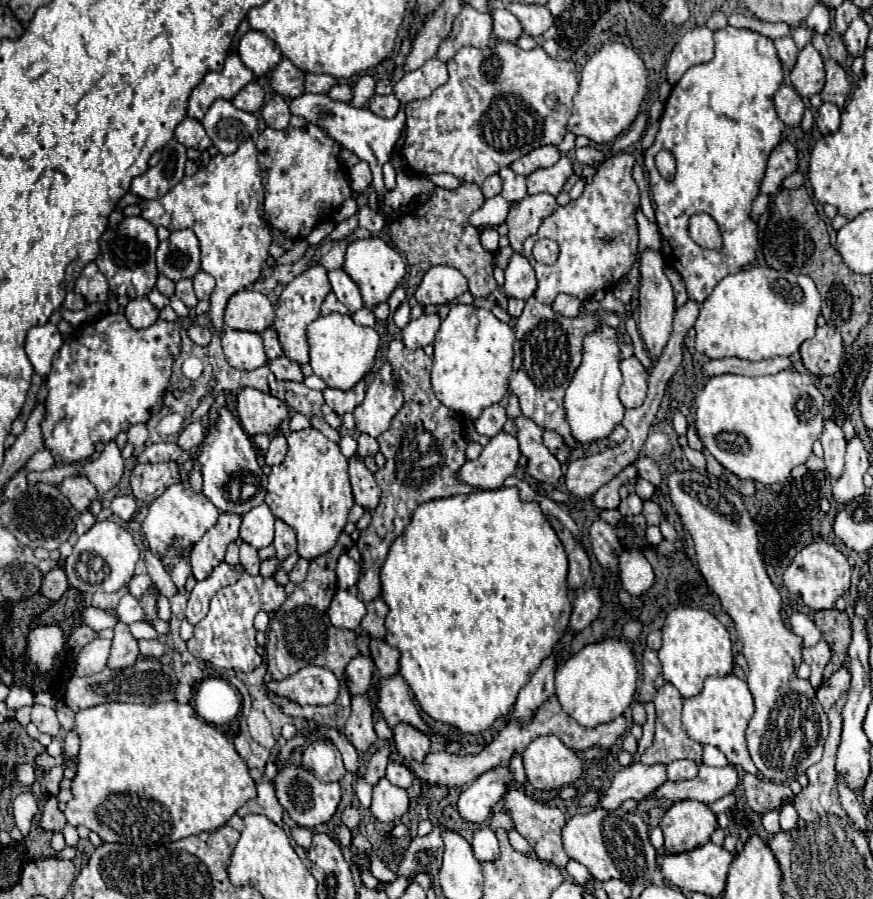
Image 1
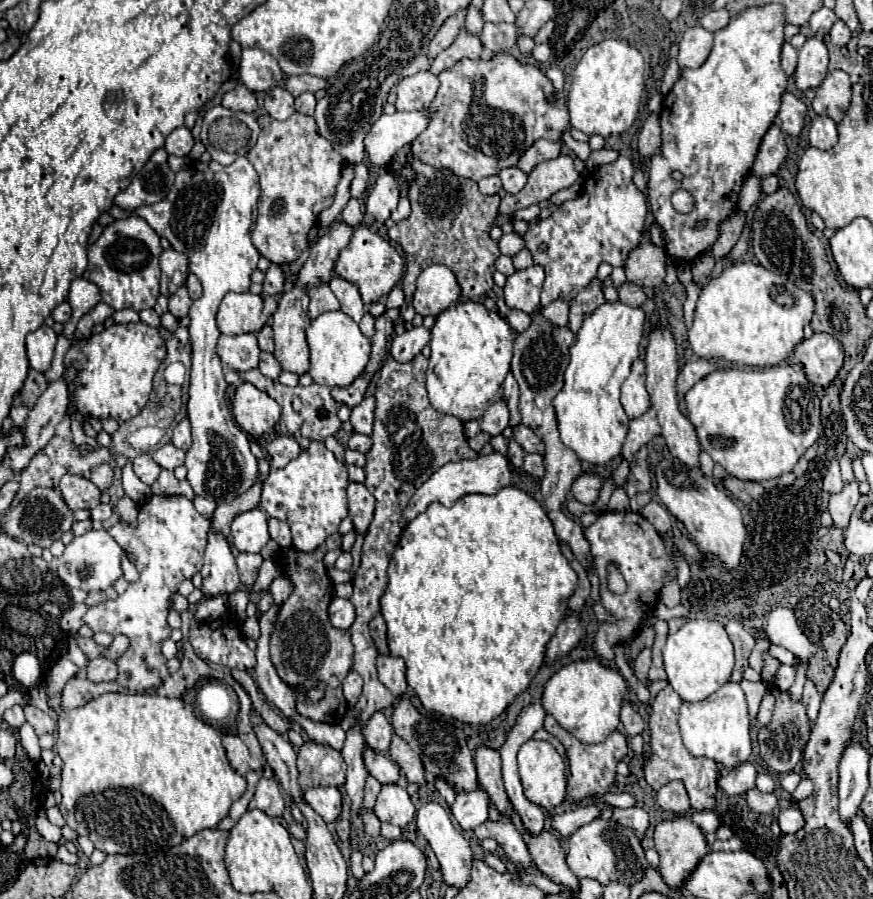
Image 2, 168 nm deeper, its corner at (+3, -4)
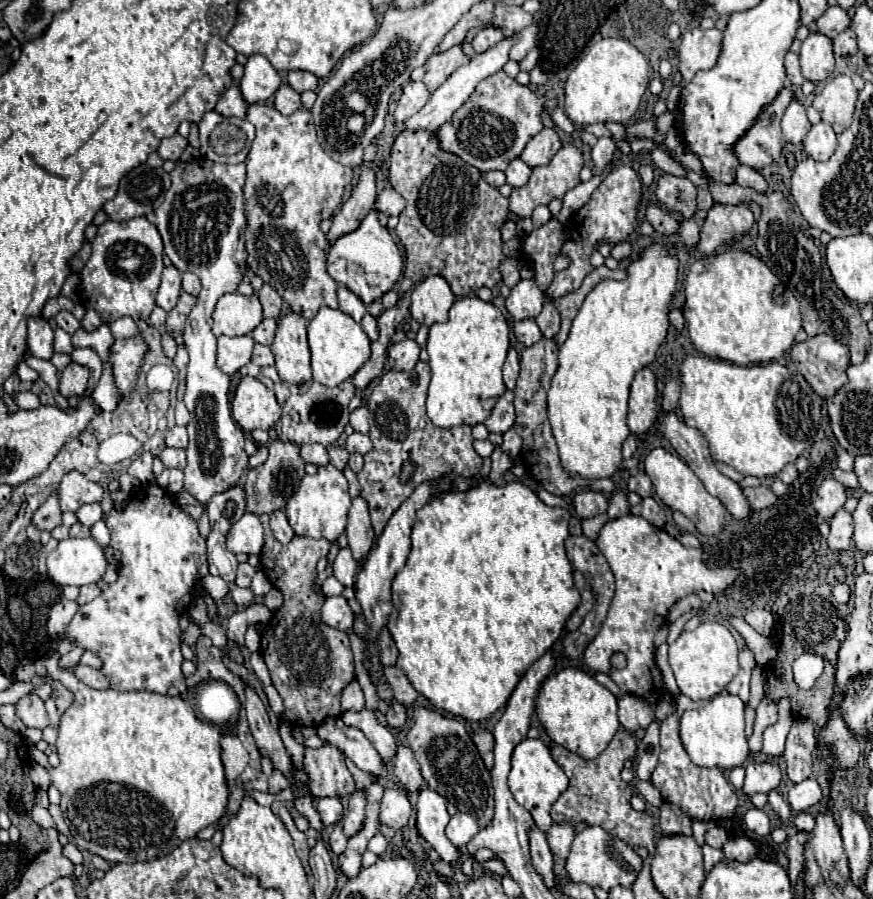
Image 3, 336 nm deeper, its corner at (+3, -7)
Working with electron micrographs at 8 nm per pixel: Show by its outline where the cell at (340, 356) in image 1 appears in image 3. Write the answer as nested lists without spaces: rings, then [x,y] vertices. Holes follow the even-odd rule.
[[[322,306],[314,320],[308,324],[308,342],[312,352],[312,376],[324,386],[338,386],[340,382],[352,378],[372,354],[370,338],[364,334],[362,326],[348,314],[326,306]]]

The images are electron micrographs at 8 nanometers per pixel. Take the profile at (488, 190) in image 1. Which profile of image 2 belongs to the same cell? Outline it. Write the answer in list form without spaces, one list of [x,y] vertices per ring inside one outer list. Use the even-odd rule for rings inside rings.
[[[492,175],[492,177],[484,177],[478,181],[478,187],[480,187],[480,193],[484,195],[494,195],[502,189],[502,183],[500,183],[500,177],[498,175]]]

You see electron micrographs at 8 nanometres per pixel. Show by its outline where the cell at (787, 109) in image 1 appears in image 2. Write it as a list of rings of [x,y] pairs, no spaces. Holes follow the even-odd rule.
[[[784,93],[782,95],[782,107],[778,111],[778,119],[780,119],[780,127],[786,135],[800,135],[802,127],[804,127],[804,117],[806,117],[806,105],[792,93]]]

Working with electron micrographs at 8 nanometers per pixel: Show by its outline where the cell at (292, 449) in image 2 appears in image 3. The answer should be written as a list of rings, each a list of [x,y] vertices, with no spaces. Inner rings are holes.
[[[302,444],[300,446],[300,456],[306,462],[312,462],[316,466],[324,466],[328,464],[328,452],[322,444]]]

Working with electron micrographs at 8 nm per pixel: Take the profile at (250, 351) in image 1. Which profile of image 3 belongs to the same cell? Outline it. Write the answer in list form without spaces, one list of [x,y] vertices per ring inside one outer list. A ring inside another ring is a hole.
[[[250,334],[246,336],[218,336],[218,368],[226,374],[238,372],[242,366],[250,362],[254,350],[254,340]]]

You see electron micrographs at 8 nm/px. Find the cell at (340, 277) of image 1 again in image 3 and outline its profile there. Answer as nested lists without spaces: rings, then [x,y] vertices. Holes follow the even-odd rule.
[[[338,286],[338,310],[360,322],[366,314],[366,304],[356,294],[352,294],[346,286]]]

